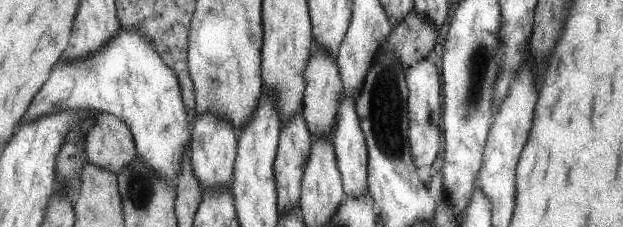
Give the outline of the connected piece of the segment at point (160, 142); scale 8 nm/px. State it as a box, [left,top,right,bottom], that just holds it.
[18,25,193,186]

